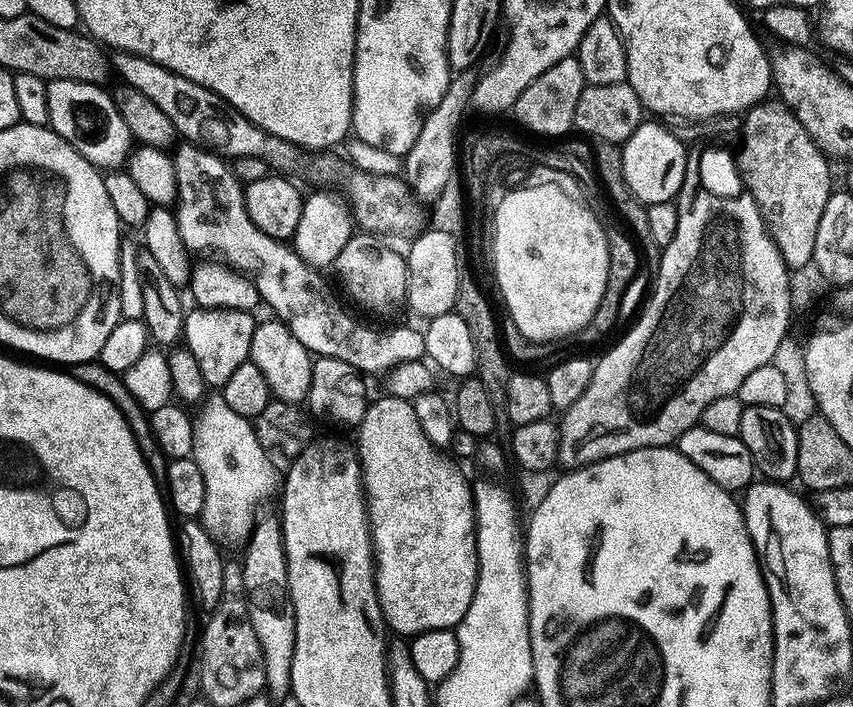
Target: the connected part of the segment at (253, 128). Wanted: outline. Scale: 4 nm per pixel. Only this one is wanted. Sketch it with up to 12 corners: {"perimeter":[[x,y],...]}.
{"perimeter":[[131,52],[117,77],[187,143],[260,158],[280,174],[340,180],[361,233],[425,227],[403,179],[348,172],[250,122],[218,94]]}

